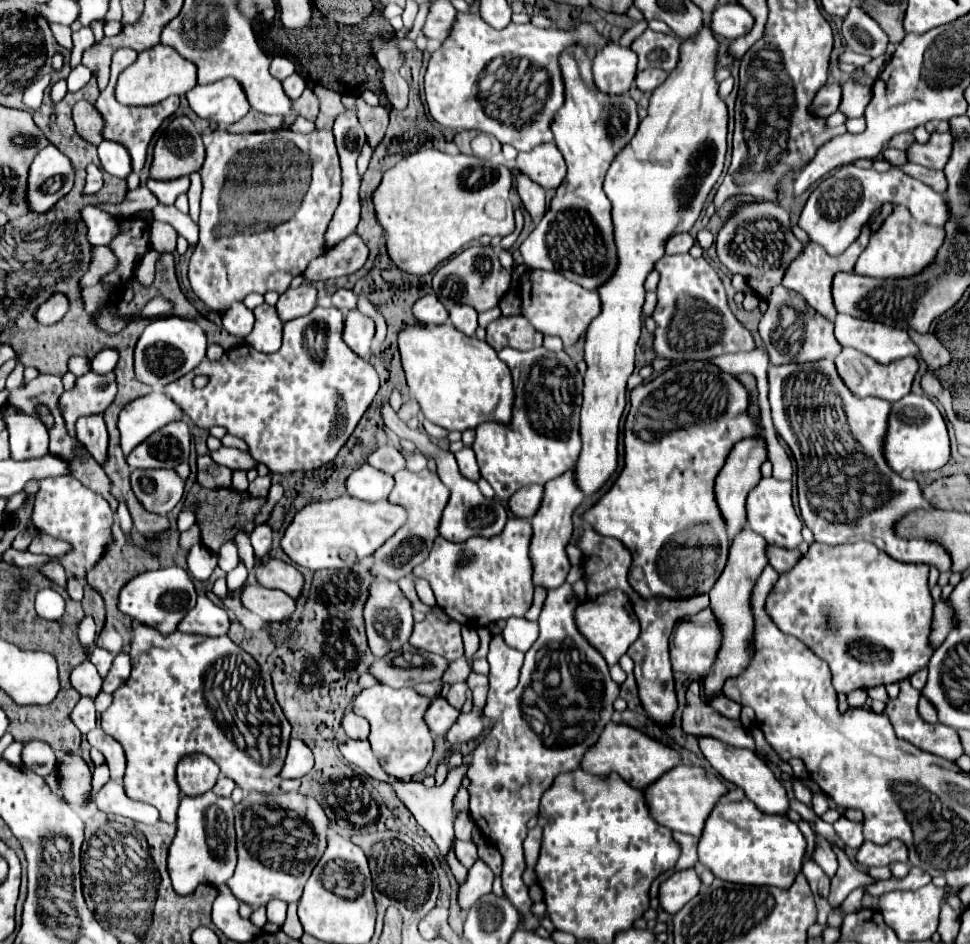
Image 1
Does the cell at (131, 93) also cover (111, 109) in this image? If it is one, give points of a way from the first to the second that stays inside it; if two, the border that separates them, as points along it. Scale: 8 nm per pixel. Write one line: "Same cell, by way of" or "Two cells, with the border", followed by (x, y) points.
Two cells, with the border (138, 52), (136, 61), (124, 72), (121, 72), (119, 76), (115, 88), (116, 99), (122, 105), (149, 107), (165, 101), (168, 97), (181, 96)

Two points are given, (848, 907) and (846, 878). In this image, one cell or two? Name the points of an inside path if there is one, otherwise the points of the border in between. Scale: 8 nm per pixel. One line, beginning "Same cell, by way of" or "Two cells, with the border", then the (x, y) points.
Two cells, with the border (839, 908), (839, 906), (844, 902), (844, 900), (854, 889), (866, 886)

